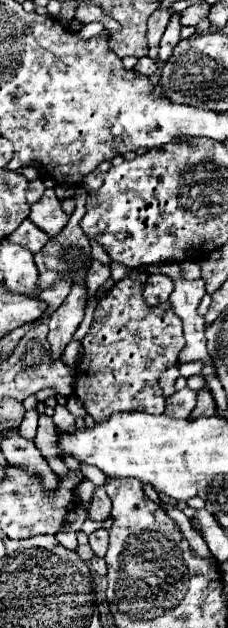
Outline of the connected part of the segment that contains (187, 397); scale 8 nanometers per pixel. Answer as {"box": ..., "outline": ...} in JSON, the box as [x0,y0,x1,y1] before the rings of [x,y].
{"box":[165,388,197,418],"outline":[[[189,388],[175,392],[173,396],[167,398],[165,414],[171,418],[189,418],[191,410],[195,408],[195,396],[197,396],[197,392],[189,390]]]}

